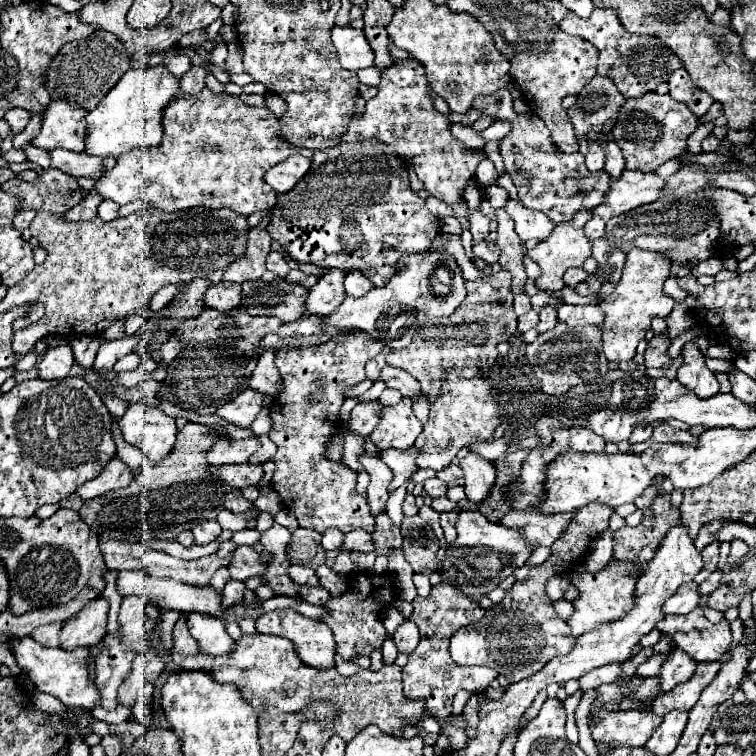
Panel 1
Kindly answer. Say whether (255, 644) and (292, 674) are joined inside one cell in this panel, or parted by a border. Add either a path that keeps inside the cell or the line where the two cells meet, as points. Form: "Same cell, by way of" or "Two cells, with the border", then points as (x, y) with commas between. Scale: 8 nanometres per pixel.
Same cell, by way of (269, 666)

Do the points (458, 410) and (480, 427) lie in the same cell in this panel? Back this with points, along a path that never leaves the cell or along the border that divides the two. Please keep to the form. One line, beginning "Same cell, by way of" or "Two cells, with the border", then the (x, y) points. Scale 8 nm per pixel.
Same cell, by way of (469, 420)

